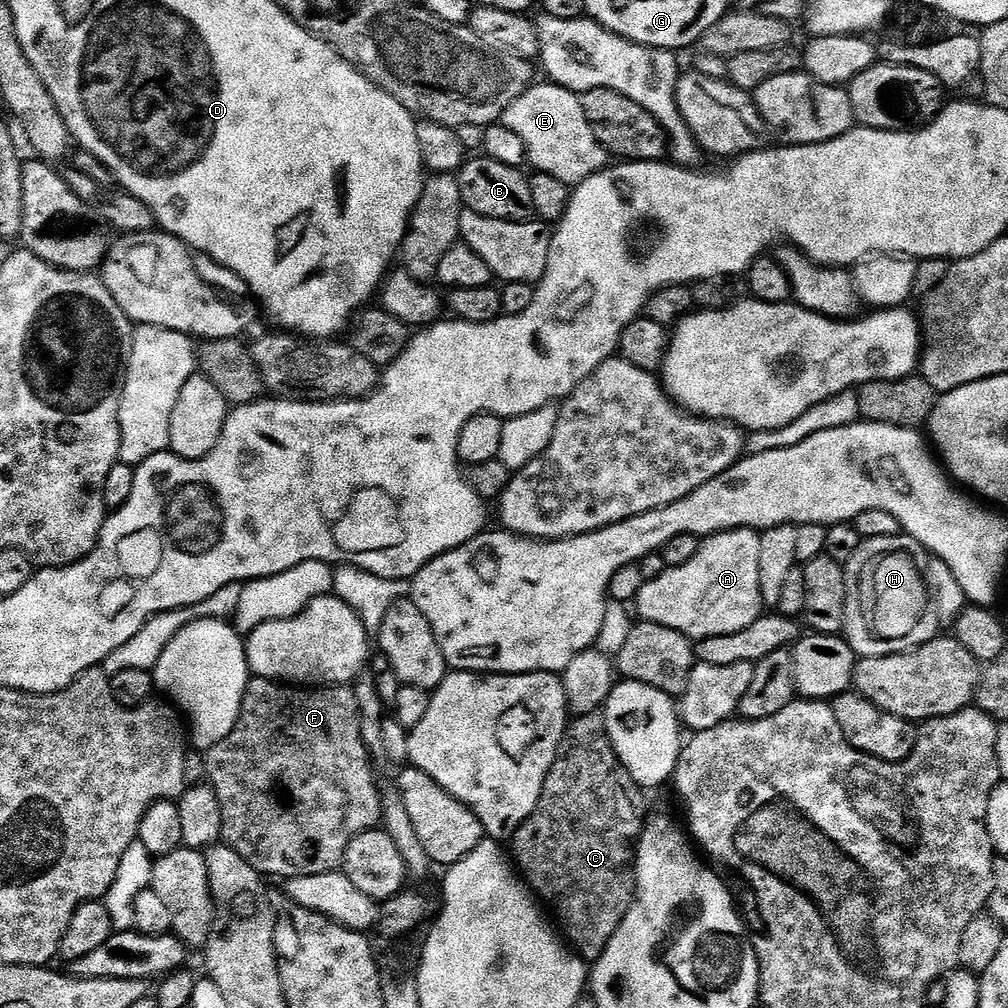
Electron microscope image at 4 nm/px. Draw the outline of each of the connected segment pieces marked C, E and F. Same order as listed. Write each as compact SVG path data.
M603 711L575 717L564 731L534 814L522 822L510 841L510 856L519 875L545 905L552 907L551 915L554 920L556 915L555 923L563 939L585 962L596 961L606 946L610 946L610 938L614 938L618 926L622 926L622 918L626 918L636 900L634 853L646 823L646 815L640 809L640 795L641 789L628 777L608 741Z
M533 83L532 87L527 88L521 96L514 98L514 102L506 106L502 123L510 130L514 130L518 138L522 138L522 146L526 146L528 164L534 166L536 172L550 174L570 186L581 184L586 178L603 172L609 167L610 154L601 146L598 138L594 138L594 130L590 130L590 122L586 122L583 99L569 88L562 87L561 84L543 83Z
M249 679L244 697L242 698L242 710L238 714L238 722L234 722L234 730L222 738L213 748L203 753L204 772L207 783L218 794L218 802L222 806L222 840L228 847L240 854L255 872L268 876L313 876L314 874L326 874L337 871L344 863L346 846L358 838L358 834L370 832L381 827L382 806L380 805L381 785L376 784L376 772L374 761L367 746L362 742L362 730L358 718L358 702L354 698L351 687L348 686L289 686L275 680Z

